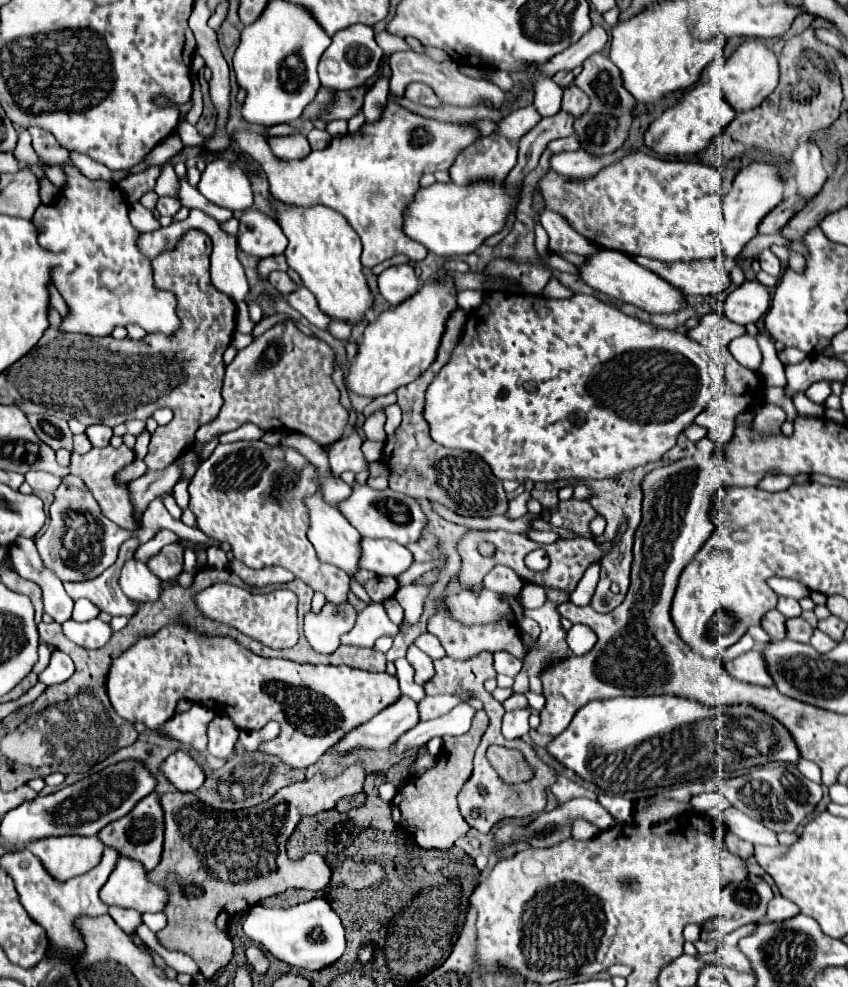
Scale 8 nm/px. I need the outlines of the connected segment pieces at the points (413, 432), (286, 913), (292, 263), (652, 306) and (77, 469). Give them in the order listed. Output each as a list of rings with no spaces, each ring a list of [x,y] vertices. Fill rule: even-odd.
[[[458,309],[450,323],[446,325],[446,335],[442,337],[442,347],[438,351],[438,359],[434,361],[436,371],[430,369],[420,375],[418,381],[398,387],[398,405],[402,409],[402,423],[396,429],[396,441],[388,441],[384,449],[384,463],[390,467],[390,489],[404,493],[408,497],[424,497],[428,501],[438,501],[446,505],[450,511],[458,515],[474,515],[474,517],[490,517],[508,511],[508,497],[502,489],[502,481],[494,477],[490,465],[480,459],[476,453],[446,449],[430,437],[428,421],[424,419],[424,393],[438,371],[448,363],[454,347],[460,341],[464,323],[468,313]]]
[[[312,899],[290,909],[256,905],[248,911],[242,929],[248,939],[262,945],[276,959],[300,969],[324,969],[342,957],[346,949],[344,927],[326,899]]]
[[[272,199],[272,207],[276,223],[288,237],[288,247],[284,251],[288,267],[294,269],[302,277],[304,287],[316,295],[322,311],[334,319],[346,319],[350,323],[362,321],[366,309],[372,307],[372,295],[362,273],[362,245],[356,231],[338,211],[324,205],[296,207]]]
[[[602,249],[600,253],[588,257],[586,265],[580,267],[580,275],[596,291],[602,291],[614,299],[624,301],[624,303],[632,303],[648,313],[664,315],[664,313],[676,313],[676,311],[686,307],[686,297],[680,289],[672,287],[668,281],[664,281],[656,273],[640,267],[636,261],[632,261],[630,257],[626,257],[618,251]]]
[[[122,445],[120,449],[114,449],[114,447],[104,447],[104,449],[92,449],[84,455],[80,453],[74,453],[72,455],[72,463],[70,463],[70,473],[80,477],[84,481],[84,485],[88,487],[88,491],[94,495],[94,499],[98,501],[102,513],[114,521],[116,525],[132,531],[136,529],[136,521],[134,521],[134,509],[128,501],[128,489],[124,487],[118,487],[114,483],[114,471],[118,471],[118,467],[126,467],[126,463],[132,463],[134,461],[134,451],[128,449],[126,445]]]

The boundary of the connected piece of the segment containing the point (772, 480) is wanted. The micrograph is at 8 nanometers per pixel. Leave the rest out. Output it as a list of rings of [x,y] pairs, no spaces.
[[[766,475],[758,487],[760,489],[766,489],[766,491],[780,491],[780,489],[788,489],[790,485],[794,483],[794,477],[792,475]]]

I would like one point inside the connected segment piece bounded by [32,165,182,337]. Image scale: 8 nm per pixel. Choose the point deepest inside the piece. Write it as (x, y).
(111, 286)

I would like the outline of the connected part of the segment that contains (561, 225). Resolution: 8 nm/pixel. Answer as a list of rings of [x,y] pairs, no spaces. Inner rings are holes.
[[[544,211],[540,217],[540,223],[550,237],[552,253],[576,253],[576,255],[588,257],[594,251],[602,249],[596,243],[588,241],[584,235],[580,235],[574,227],[570,229],[568,221],[562,215],[558,215],[556,211]]]

